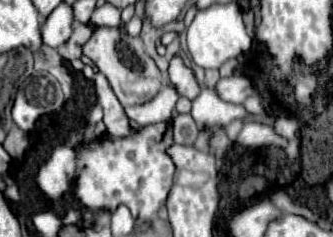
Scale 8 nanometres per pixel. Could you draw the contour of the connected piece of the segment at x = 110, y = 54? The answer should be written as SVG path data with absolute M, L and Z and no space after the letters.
M100 26L90 36L90 40L84 44L84 54L88 58L92 58L94 66L108 78L108 82L122 106L124 104L126 106L144 104L158 94L158 90L162 86L162 72L158 70L154 60L150 56L146 56L144 50L130 50L130 46L120 48L122 40L124 40L124 34L118 28Z

